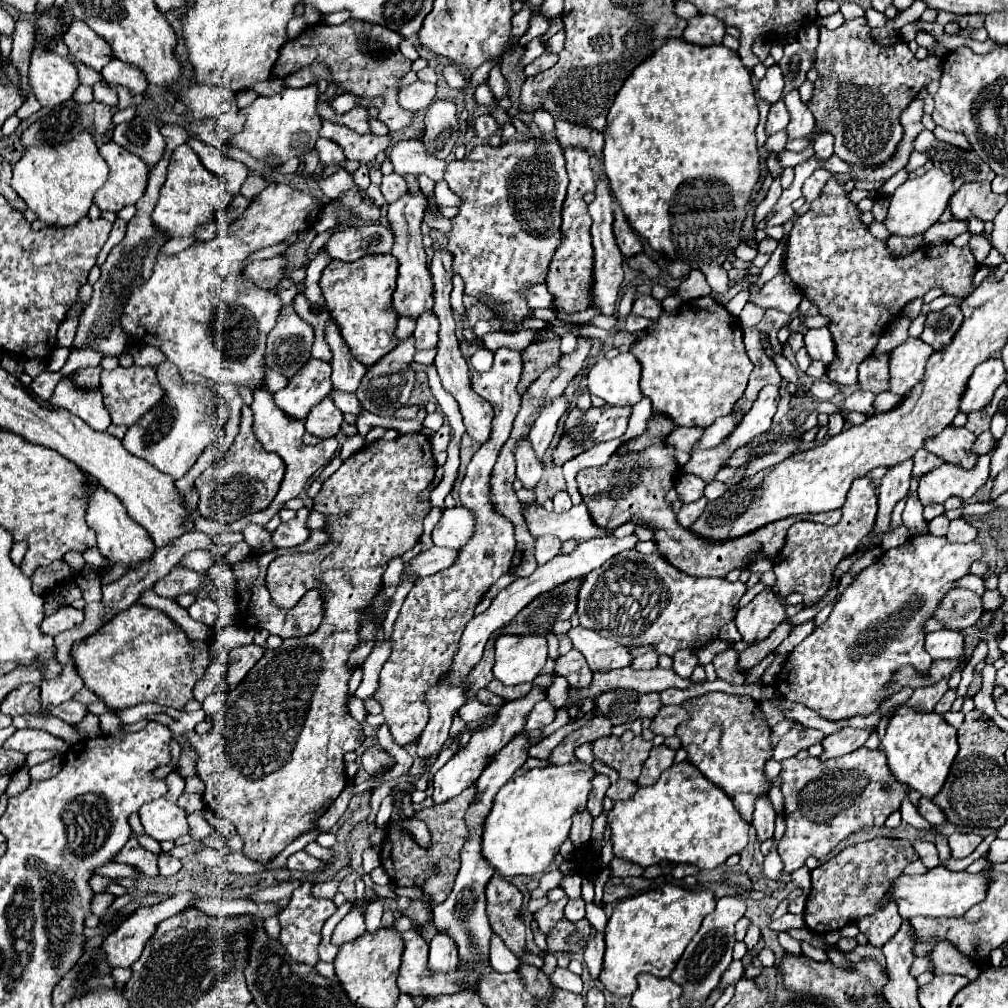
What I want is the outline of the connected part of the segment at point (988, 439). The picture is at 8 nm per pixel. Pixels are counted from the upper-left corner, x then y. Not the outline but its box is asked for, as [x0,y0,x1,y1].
[972,431,994,455]

